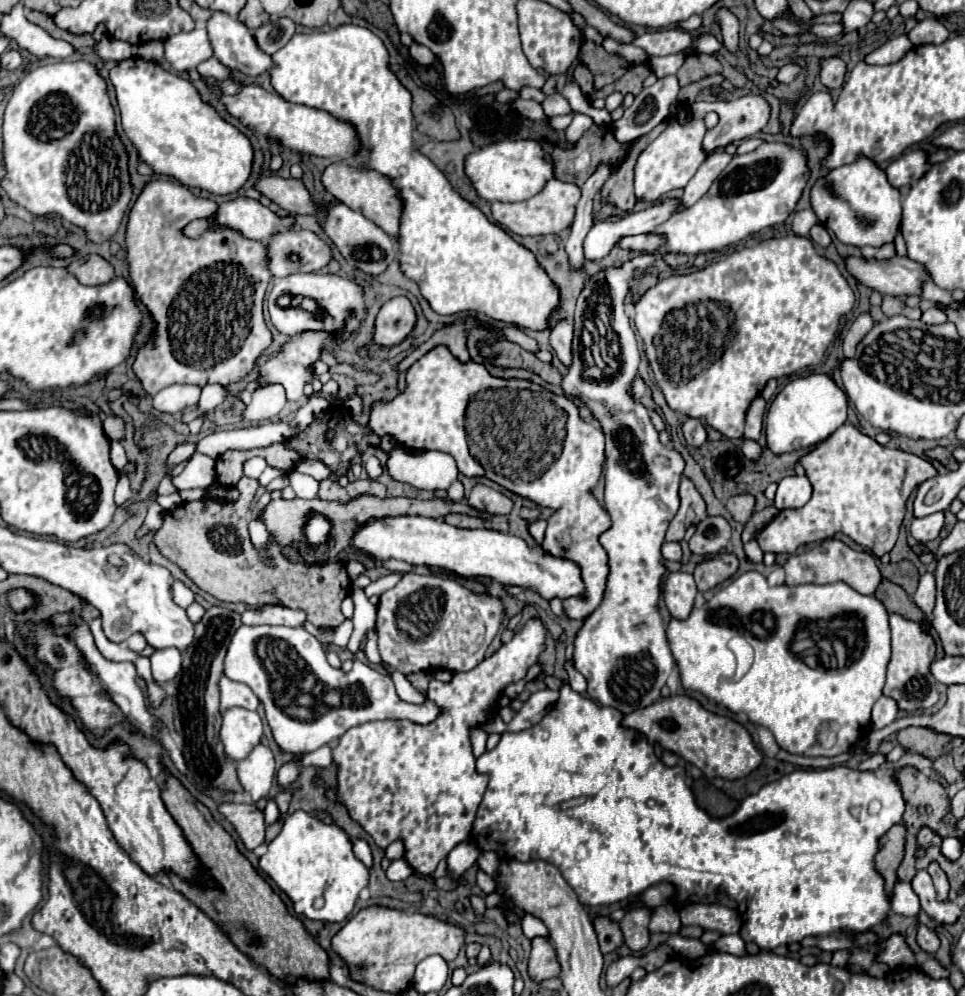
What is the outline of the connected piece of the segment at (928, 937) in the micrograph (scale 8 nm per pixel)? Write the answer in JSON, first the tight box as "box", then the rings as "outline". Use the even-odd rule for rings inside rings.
{"box":[917,924,939,954],"outline":[[[923,924],[919,926],[919,932],[917,932],[917,944],[921,946],[921,950],[925,950],[929,954],[933,954],[933,952],[939,950],[939,938],[937,938],[937,934],[931,928],[923,926]]]}

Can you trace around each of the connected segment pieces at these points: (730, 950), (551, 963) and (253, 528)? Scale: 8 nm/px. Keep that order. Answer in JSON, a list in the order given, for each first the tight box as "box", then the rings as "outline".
[{"box":[715,934,749,956],"outline":[[[739,934],[719,938],[719,940],[715,942],[715,948],[717,948],[719,952],[727,952],[727,954],[733,954],[733,956],[747,956],[747,954],[749,954],[749,952],[747,952],[747,944],[745,944],[745,940],[743,940]]]},{"box":[529,936,559,980],"outline":[[[535,936],[531,940],[531,956],[529,956],[529,974],[535,980],[547,980],[559,976],[559,960],[551,938]]]},{"box":[249,520,269,552],"outline":[[[251,520],[251,522],[249,522],[249,536],[251,536],[251,542],[253,542],[255,550],[265,552],[265,548],[267,548],[265,542],[269,540],[269,534],[267,534],[267,530],[265,530],[265,524],[259,522],[259,520]]]}]

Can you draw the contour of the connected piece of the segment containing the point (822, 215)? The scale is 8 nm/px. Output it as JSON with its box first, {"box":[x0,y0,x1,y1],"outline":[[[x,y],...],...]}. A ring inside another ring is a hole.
{"box":[809,156,903,248],"outline":[[[859,156],[855,164],[833,168],[831,172],[815,180],[809,192],[811,208],[819,222],[827,230],[833,230],[843,244],[859,248],[861,246],[881,248],[889,242],[895,242],[899,224],[903,224],[901,192],[899,188],[891,188],[891,184],[887,184],[887,176],[883,176],[883,172],[885,170],[879,168],[875,160]]]}

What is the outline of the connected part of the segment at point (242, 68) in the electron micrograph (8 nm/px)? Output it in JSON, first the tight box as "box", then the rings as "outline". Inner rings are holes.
{"box":[207,12,271,76],"outline":[[[213,12],[207,30],[215,58],[223,66],[247,76],[259,76],[271,70],[271,56],[255,44],[253,32],[237,18],[225,12]]]}

